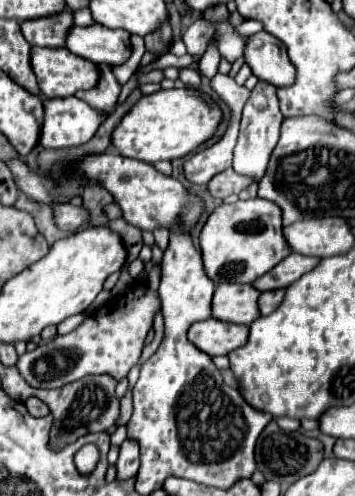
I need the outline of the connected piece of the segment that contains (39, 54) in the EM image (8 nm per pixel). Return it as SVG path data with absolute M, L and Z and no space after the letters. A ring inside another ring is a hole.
M32 46L30 66L46 98L66 98L78 90L90 90L100 74L94 62L84 62L64 48Z

